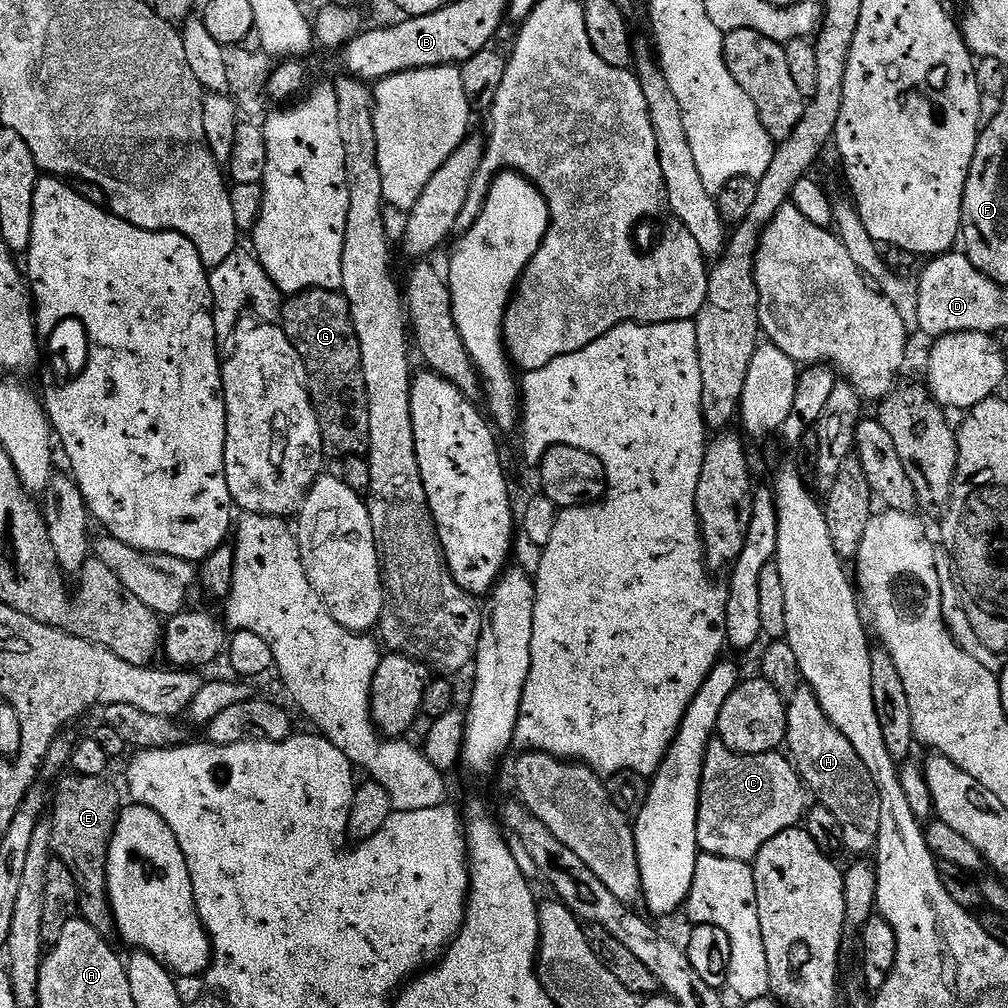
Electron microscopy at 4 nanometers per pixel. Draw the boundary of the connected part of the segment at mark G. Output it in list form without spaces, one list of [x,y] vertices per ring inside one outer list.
[[[311,288],[309,292],[300,292],[297,296],[287,297],[283,301],[279,319],[282,321],[285,334],[298,350],[308,371],[308,393],[312,395],[312,405],[320,423],[325,453],[329,457],[363,457],[368,451],[370,442],[370,406],[366,394],[366,378],[362,374],[362,354],[358,350],[358,338],[354,334],[350,306],[343,292]]]

